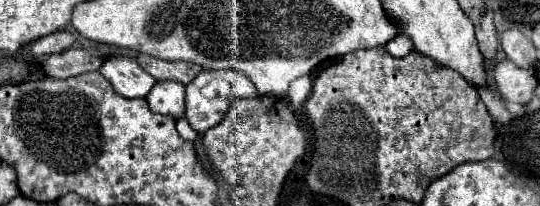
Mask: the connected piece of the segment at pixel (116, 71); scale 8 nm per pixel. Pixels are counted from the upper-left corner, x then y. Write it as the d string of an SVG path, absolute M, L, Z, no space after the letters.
M107 58L99 72L125 98L145 98L157 82L133 58Z

